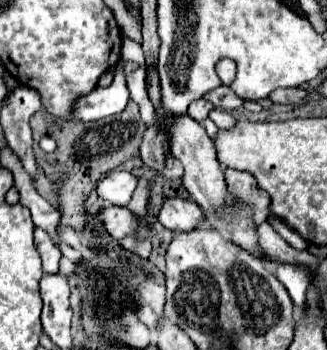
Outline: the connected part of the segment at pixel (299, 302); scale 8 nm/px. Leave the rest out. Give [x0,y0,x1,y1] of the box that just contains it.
[276,266,308,312]

